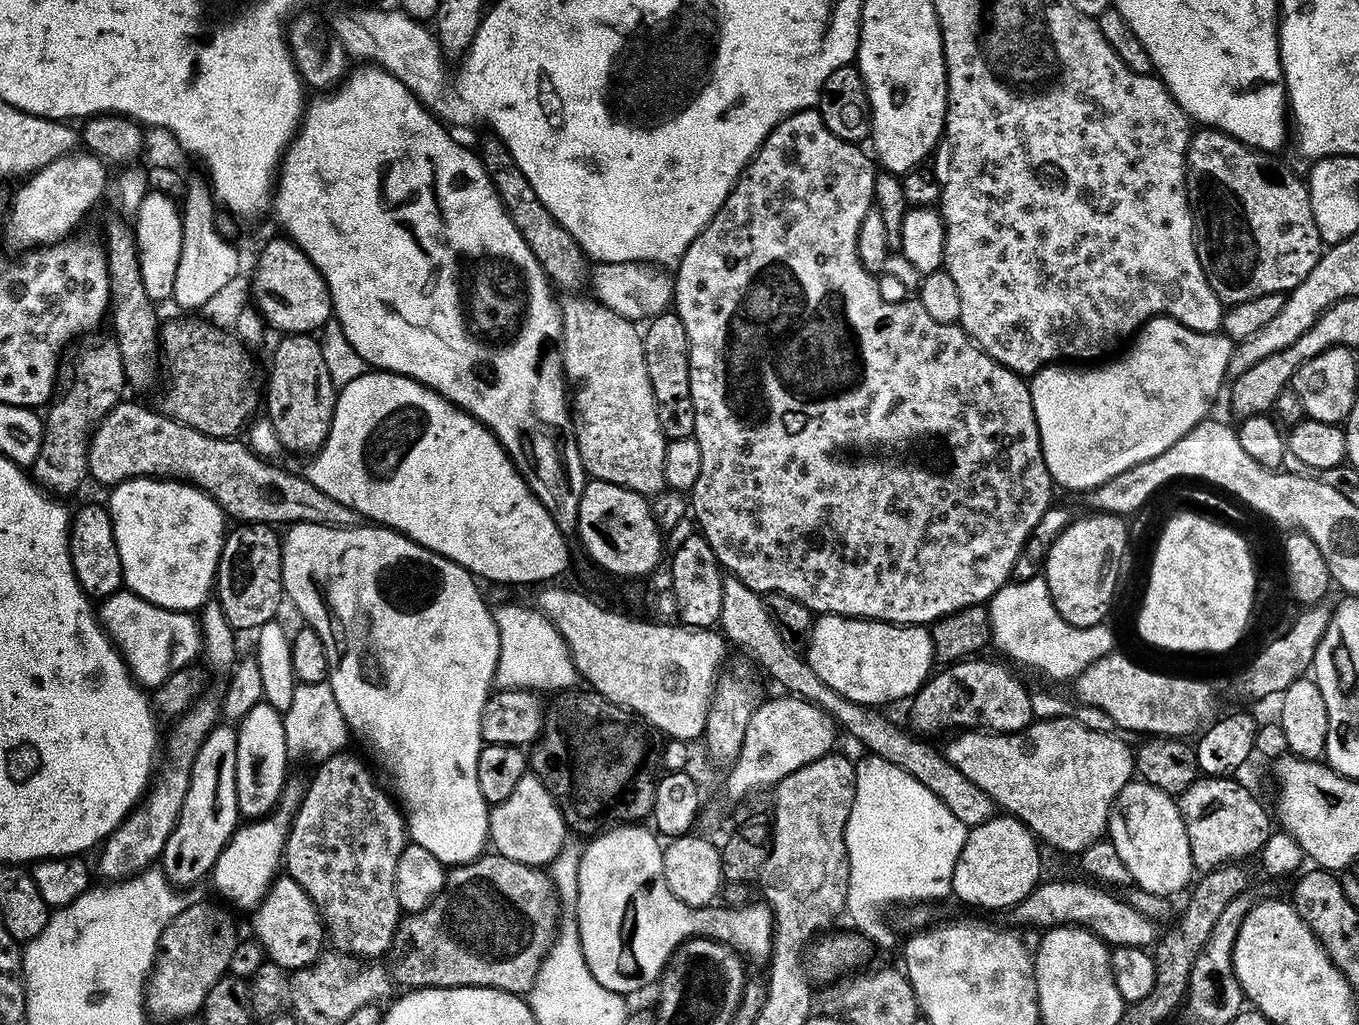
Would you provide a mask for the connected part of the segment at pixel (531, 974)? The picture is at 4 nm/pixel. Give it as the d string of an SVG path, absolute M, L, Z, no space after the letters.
M485 854L475 864L453 867L446 876L444 901L401 919L390 949L393 981L404 990L497 988L531 993L561 919L556 888L544 872L499 854Z

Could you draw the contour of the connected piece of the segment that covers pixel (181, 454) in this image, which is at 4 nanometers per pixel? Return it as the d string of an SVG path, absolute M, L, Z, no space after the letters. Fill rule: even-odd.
M116 403L103 420L96 425L88 441L88 474L94 481L107 486L115 486L124 480L137 477L167 478L172 482L187 482L212 497L225 517L241 520L248 526L276 526L272 524L326 524L333 528L352 528L354 513L346 506L334 502L322 494L303 475L295 476L288 472L280 476L276 468L267 468L265 461L257 456L251 448L228 448L226 440L211 440L206 434L180 424L167 414L151 412L140 404Z

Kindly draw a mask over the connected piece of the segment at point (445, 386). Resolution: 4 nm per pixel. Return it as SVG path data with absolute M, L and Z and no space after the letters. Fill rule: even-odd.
M360 66L360 68L351 73L345 79L344 83L339 88L335 89L331 94L321 95L320 100L316 100L307 105L306 111L300 121L299 129L292 138L292 143L288 145L287 152L282 157L282 163L278 169L278 179L274 184L274 212L276 208L276 220L280 223L280 228L285 237L291 240L292 243L300 247L300 253L311 262L313 266L320 272L326 286L328 293L332 299L332 314L337 323L340 324L342 330L345 332L346 341L350 346L361 356L365 365L371 366L373 369L382 372L391 372L393 376L407 376L411 380L416 380L417 383L424 385L425 388L431 388L439 396L444 397L450 404L455 404L461 412L467 412L472 419L477 420L478 423L484 425L489 432L495 436L496 441L504 448L505 454L512 459L512 465L516 467L517 472L523 476L528 484L529 490L538 498L538 502L542 502L542 506L554 518L554 522L560 528L560 531L565 534L572 534L576 531L576 519L578 518L578 508L582 502L582 494L586 487L586 473L580 455L576 449L576 437L572 431L572 418L570 415L570 400L566 395L566 381L564 379L564 363L562 362L562 341L560 338L560 305L554 299L552 301L552 292L554 293L553 285L550 283L547 274L542 270L542 266L534 254L530 250L528 244L518 234L517 227L510 222L510 216L506 214L506 210L500 201L500 195L496 193L496 187L492 185L492 180L488 177L488 171L484 168L484 162L480 159L475 151L472 152L468 148L463 148L454 137L451 136L449 129L437 117L433 116L419 100L413 96L412 91L405 86L405 84L398 78L394 78L388 72L385 72L378 66Z

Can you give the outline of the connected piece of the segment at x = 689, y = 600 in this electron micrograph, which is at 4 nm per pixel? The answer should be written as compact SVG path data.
M699 531L692 533L681 542L672 556L672 585L670 591L676 599L676 616L685 628L693 630L712 630L719 625L722 614L722 584L725 573L722 571L718 558L701 536Z

